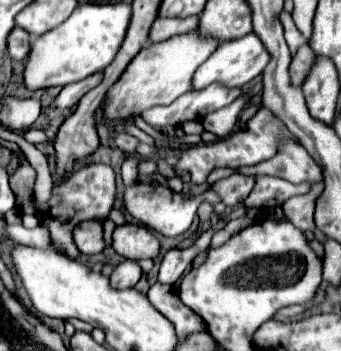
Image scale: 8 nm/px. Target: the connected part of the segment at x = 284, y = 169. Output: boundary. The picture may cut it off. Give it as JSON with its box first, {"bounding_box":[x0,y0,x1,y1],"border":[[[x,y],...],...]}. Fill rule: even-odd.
{"bounding_box":[238,139,323,184],"border":[[[284,139],[277,148],[277,154],[265,162],[256,166],[241,167],[238,173],[246,176],[257,174],[279,176],[293,184],[299,184],[303,180],[309,180],[311,184],[323,180],[321,168],[315,164],[315,160],[309,156],[309,152],[295,140]]]}

